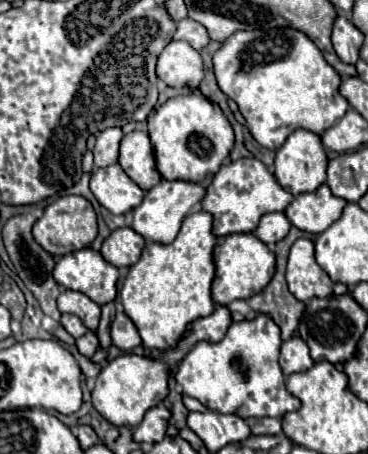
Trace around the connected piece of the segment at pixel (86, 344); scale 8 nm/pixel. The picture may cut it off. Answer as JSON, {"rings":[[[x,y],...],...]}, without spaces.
{"rings":[[[87,332],[85,336],[81,336],[81,338],[75,340],[75,346],[77,346],[79,354],[83,354],[83,356],[87,356],[87,358],[93,356],[93,352],[97,350],[97,334]]]}

